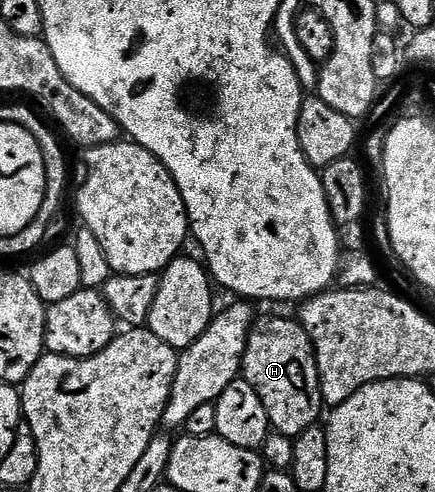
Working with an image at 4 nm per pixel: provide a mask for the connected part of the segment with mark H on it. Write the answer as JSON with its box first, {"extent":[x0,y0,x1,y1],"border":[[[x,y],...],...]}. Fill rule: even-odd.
{"extent":[239,318,309,436],"border":[[[265,318],[261,323],[250,329],[243,347],[243,353],[239,359],[239,370],[242,370],[244,381],[251,384],[263,404],[263,408],[269,417],[270,427],[276,433],[286,436],[296,436],[306,429],[309,418],[309,390],[305,387],[305,366],[301,363],[301,358],[297,355],[297,350],[293,347],[293,338],[285,329],[289,322],[285,318]]]}

